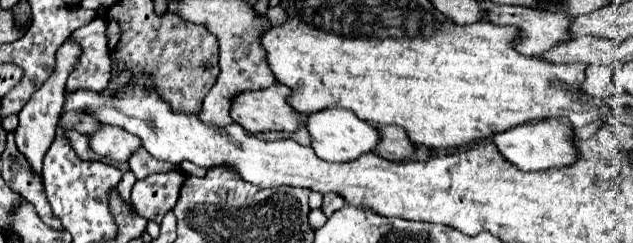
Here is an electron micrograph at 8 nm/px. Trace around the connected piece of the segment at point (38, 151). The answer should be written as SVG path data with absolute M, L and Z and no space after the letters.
M64 41L60 45L60 49L56 51L56 69L54 69L54 73L48 77L48 81L38 91L34 91L30 101L18 113L20 125L16 129L16 145L18 145L20 153L30 161L30 165L34 167L36 173L40 173L44 153L48 151L48 147L54 141L54 129L56 129L56 123L58 123L58 117L60 117L60 111L62 111L62 105L64 105L66 79L74 71L74 65L78 63L80 55L82 55L82 47L78 45L78 41Z

